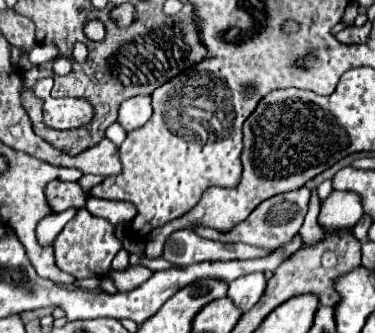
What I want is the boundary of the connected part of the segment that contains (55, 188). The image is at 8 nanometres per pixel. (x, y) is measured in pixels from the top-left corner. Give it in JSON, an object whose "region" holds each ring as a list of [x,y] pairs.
{"region":[[[51,181],[51,185],[47,187],[47,199],[49,203],[53,203],[51,207],[61,213],[67,207],[73,205],[85,205],[85,193],[79,189],[78,182]]]}

